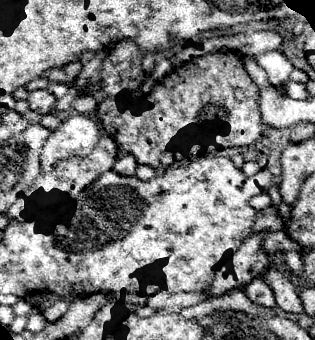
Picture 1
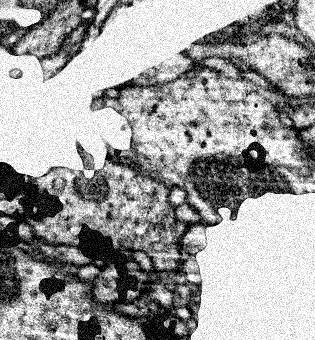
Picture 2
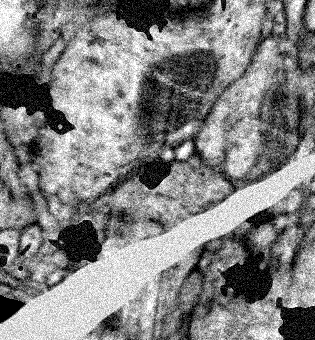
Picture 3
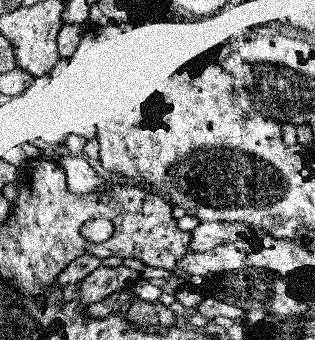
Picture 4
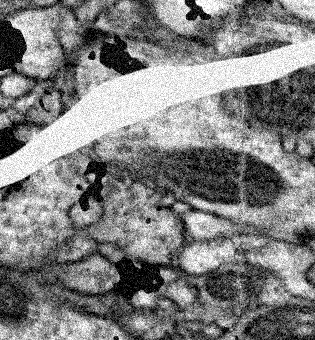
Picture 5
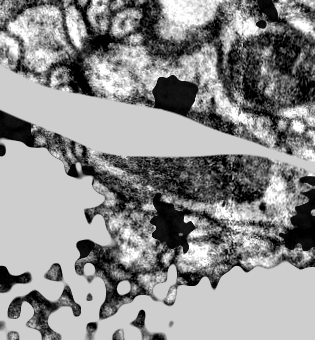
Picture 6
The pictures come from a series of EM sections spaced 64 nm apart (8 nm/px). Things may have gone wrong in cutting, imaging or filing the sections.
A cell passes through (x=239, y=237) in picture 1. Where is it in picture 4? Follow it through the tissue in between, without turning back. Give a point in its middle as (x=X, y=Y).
(x=183, y=126)

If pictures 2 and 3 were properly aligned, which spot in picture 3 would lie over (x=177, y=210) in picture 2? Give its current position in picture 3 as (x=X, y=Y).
(x=177, y=156)

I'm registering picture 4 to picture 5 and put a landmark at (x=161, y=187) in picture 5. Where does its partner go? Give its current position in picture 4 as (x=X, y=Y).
(x=170, y=203)

